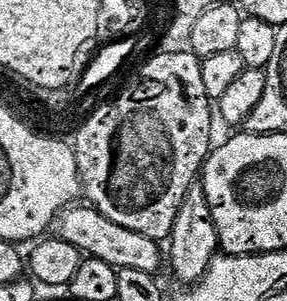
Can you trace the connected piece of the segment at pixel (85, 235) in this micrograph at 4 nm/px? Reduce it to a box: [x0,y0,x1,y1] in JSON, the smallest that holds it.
[60,206,163,274]

